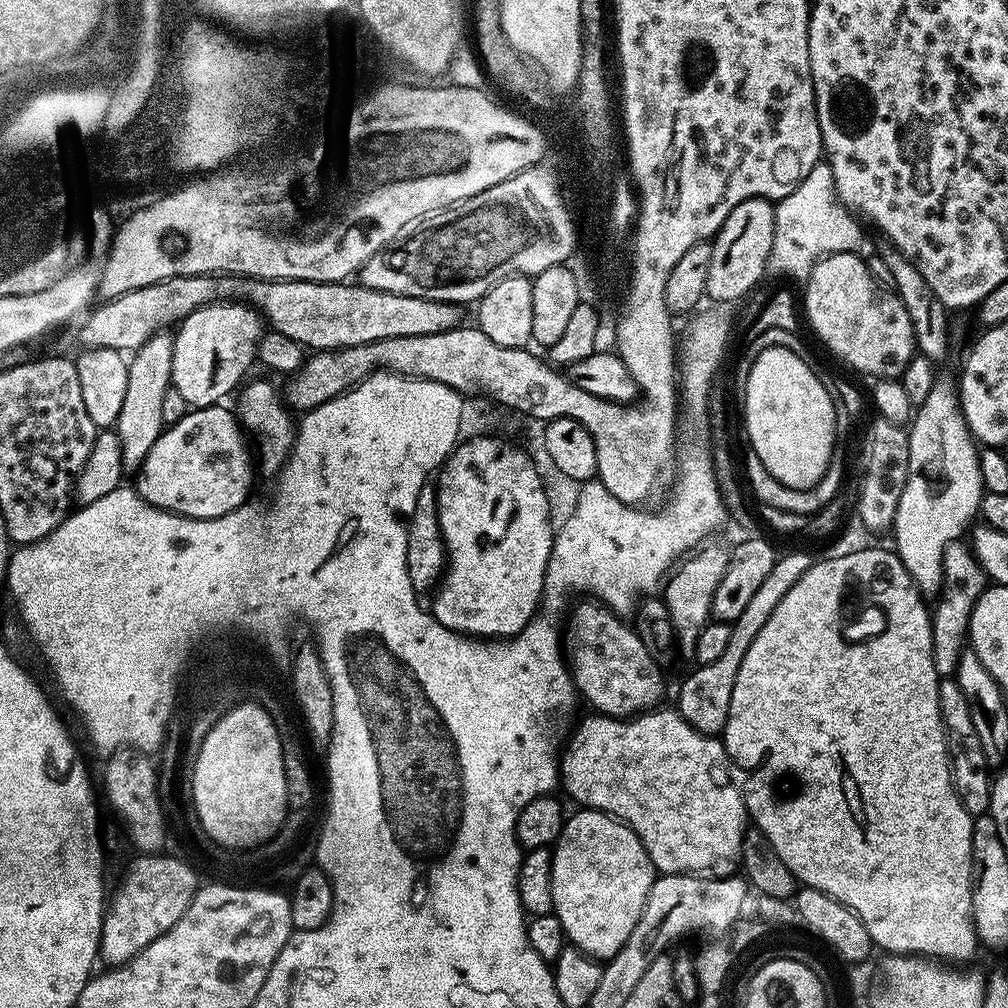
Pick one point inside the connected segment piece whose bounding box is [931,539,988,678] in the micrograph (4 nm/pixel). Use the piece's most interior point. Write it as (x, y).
(964, 580)

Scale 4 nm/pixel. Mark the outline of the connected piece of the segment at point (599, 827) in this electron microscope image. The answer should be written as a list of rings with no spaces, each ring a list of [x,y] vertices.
[[[576,811],[580,812],[565,819],[560,839],[552,848],[552,910],[575,947],[607,962],[634,934],[658,873],[632,828],[606,812]]]

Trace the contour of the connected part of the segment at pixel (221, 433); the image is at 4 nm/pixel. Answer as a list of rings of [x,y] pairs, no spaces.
[[[211,404],[208,408],[192,408],[177,424],[165,427],[163,434],[146,454],[144,464],[135,473],[134,487],[140,493],[140,499],[155,508],[165,508],[167,512],[176,512],[179,516],[189,516],[199,520],[218,518],[230,514],[235,508],[249,503],[252,492],[252,456],[244,445],[245,433],[237,413],[220,404]]]

